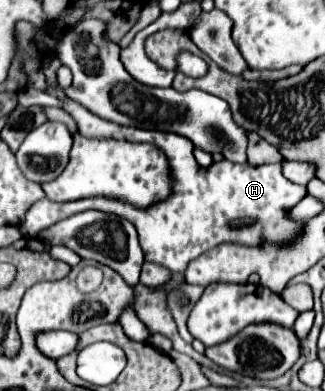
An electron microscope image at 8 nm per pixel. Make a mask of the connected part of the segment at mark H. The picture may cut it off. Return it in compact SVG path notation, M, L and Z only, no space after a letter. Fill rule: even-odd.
M26 86L20 90L20 106L56 106L68 112L76 124L80 134L86 136L98 136L98 138L120 138L120 140L130 140L130 142L154 142L162 146L164 154L170 160L170 168L174 174L174 192L172 200L164 200L156 206L150 206L148 210L136 210L134 206L124 206L124 202L112 202L112 198L86 198L80 202L52 202L48 198L42 198L30 206L26 212L26 218L20 226L24 236L34 238L40 230L52 226L54 222L60 222L72 214L84 212L84 210L100 210L106 214L116 214L126 218L128 222L134 224L138 232L140 246L146 254L146 260L158 262L172 270L172 280L162 286L162 290L172 290L174 286L184 282L184 270L192 258L198 258L212 246L232 240L240 244L260 244L264 238L270 238L272 242L290 242L302 222L290 222L286 218L286 212L300 202L306 196L306 188L292 184L290 180L284 178L282 166L280 164L268 164L254 168L250 164L232 164L228 160L214 162L208 168L196 166L194 160L194 146L188 142L188 138L180 138L178 134L164 134L160 130L142 130L142 128L128 128L114 124L110 120L104 120L96 114L92 114L88 108L82 104L70 100L70 98L56 98L54 94L36 90L32 86ZM244 216L254 216L258 222L248 228L234 230L228 226L232 218L244 218Z

